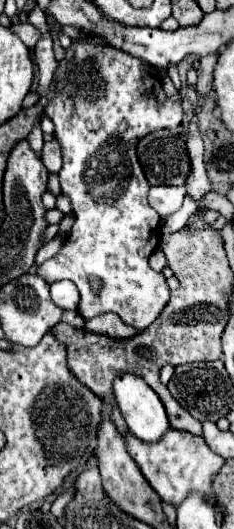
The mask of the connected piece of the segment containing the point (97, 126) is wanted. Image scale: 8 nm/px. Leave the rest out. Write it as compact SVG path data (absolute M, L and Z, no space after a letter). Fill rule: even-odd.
M80 30L80 38L64 50L64 58L58 60L54 70L54 92L56 94L46 104L44 114L54 122L54 136L62 146L64 166L58 176L62 194L72 202L74 226L60 252L38 266L38 276L42 276L48 284L72 280L80 290L78 314L84 320L102 312L114 312L128 326L138 330L148 328L168 302L168 286L164 276L148 266L148 256L160 242L160 216L146 202L150 186L136 158L136 144L154 130L178 128L182 124L182 102L172 100L164 92L162 82L154 76L150 64L130 56L128 52L116 50L100 36L84 30ZM92 276L102 282L98 292L94 292L90 284Z

